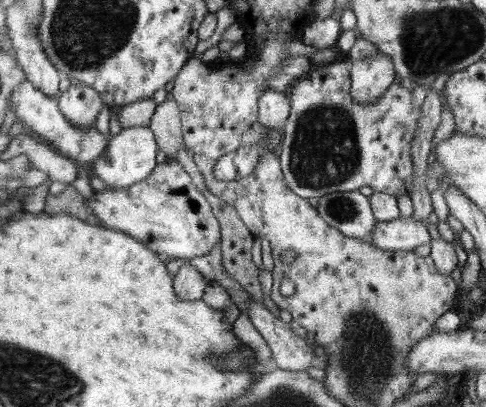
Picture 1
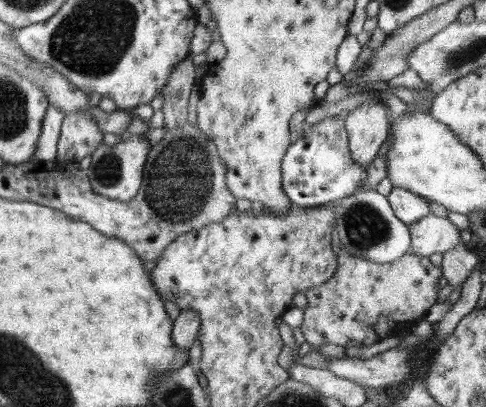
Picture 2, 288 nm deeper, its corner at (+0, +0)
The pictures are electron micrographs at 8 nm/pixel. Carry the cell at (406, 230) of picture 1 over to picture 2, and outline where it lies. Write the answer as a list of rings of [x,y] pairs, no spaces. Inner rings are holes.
[[[423,216],[419,222],[407,226],[411,236],[411,254],[429,258],[431,254],[445,254],[461,244],[459,230],[439,216]]]

